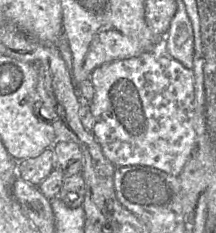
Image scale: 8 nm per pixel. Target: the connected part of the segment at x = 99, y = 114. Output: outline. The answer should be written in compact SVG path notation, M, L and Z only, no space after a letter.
M151 50L96 68L91 74L91 81L94 87L94 97L89 103L94 117L92 133L105 157L115 167L144 165L179 176L196 147L193 70L185 68L163 50Z

